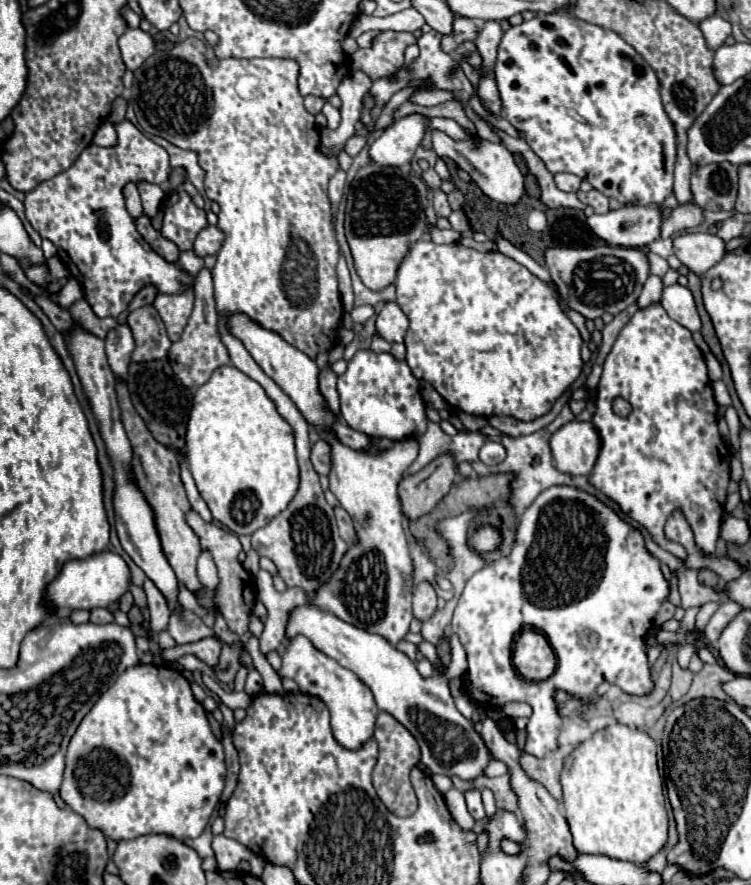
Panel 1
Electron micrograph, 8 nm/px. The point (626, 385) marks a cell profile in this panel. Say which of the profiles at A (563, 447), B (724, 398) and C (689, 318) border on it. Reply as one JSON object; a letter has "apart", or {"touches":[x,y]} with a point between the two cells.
{"A":{"touches":[597,448]},"B":{"touches":[713,396]},"C":{"touches":[673,318]}}

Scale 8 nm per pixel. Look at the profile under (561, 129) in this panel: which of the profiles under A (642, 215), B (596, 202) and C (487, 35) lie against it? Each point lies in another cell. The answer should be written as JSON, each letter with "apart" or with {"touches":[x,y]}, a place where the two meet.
{"A":{"touches":[641,204]},"B":{"touches":[600,192]},"C":{"touches":[496,51]}}

